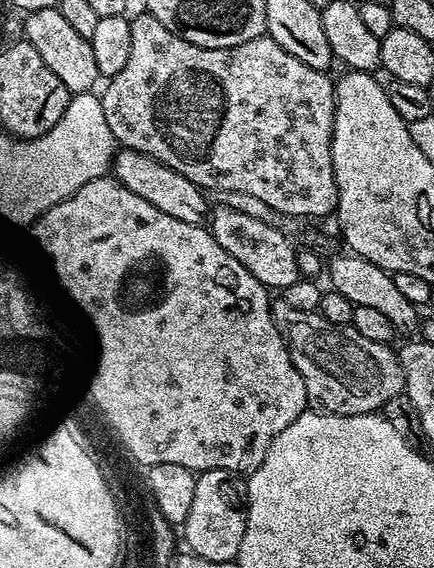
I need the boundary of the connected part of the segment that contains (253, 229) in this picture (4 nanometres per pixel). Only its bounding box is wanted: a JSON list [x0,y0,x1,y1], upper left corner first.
[210,208,302,290]

